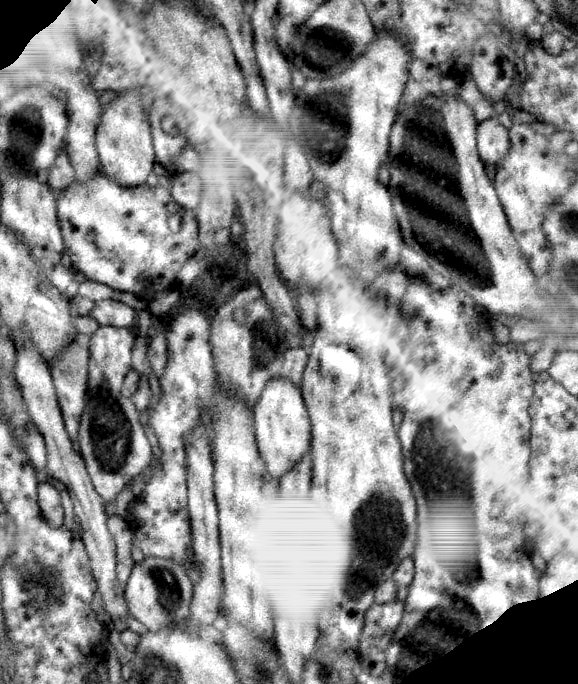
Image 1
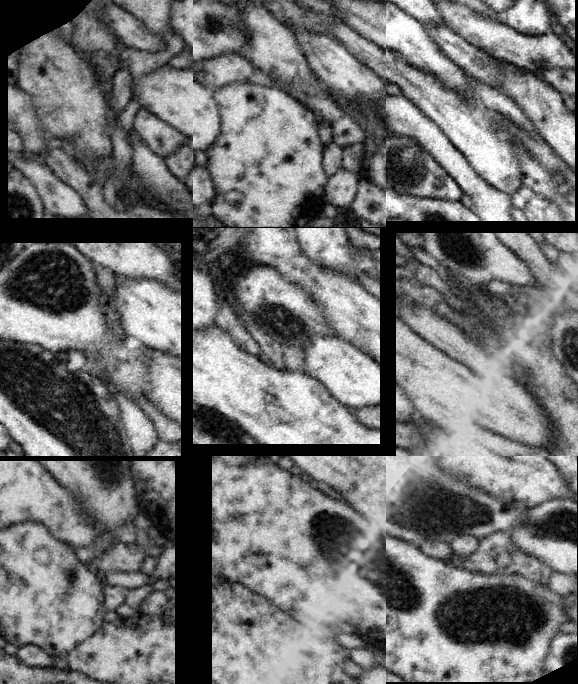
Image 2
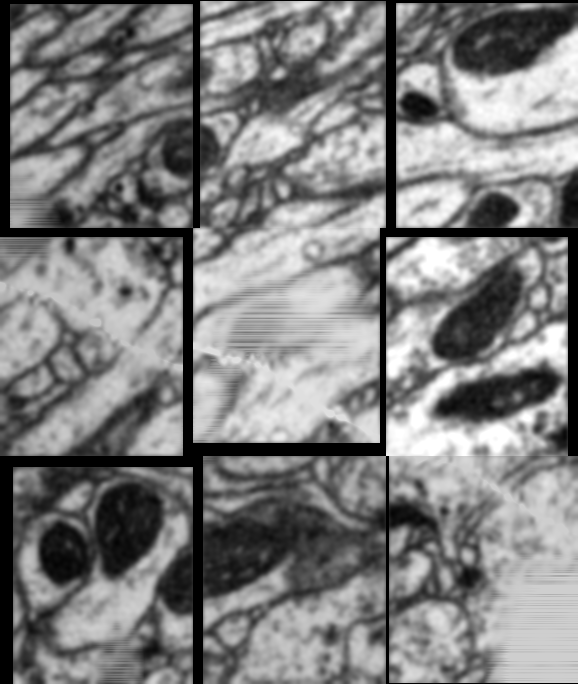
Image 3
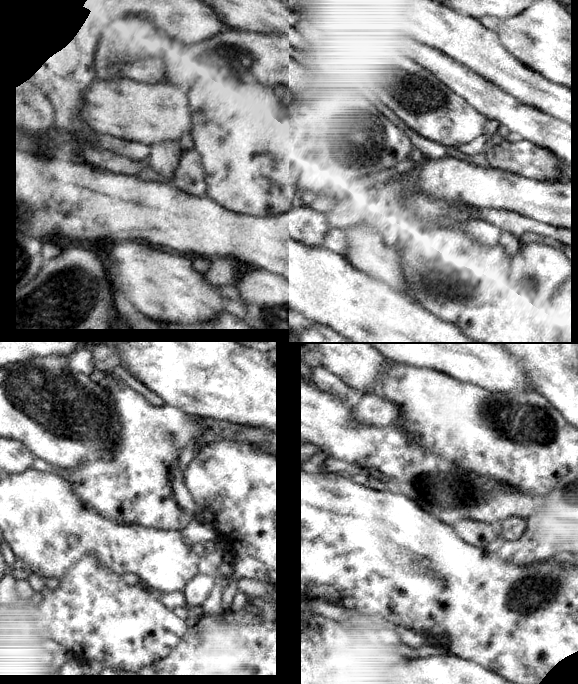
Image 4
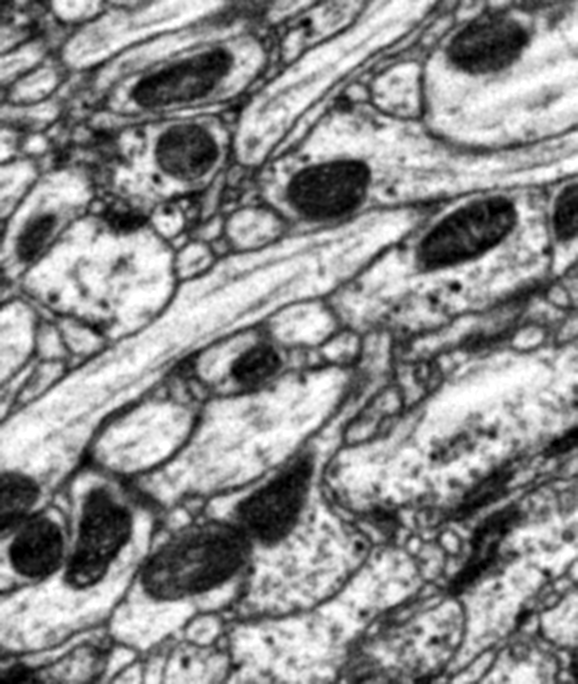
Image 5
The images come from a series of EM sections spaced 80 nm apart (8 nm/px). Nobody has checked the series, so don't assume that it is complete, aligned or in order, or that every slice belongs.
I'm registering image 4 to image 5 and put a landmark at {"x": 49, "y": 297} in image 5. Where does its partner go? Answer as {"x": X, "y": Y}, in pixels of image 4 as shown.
{"x": 200, "y": 117}

